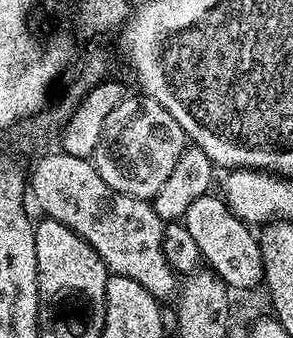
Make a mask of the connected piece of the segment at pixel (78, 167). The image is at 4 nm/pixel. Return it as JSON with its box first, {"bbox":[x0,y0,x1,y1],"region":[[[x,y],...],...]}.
{"bbox":[28,152,180,300],"region":[[[55,152],[55,154],[46,154],[34,166],[34,171],[28,174],[28,190],[38,201],[38,206],[43,211],[45,217],[55,218],[57,222],[72,228],[74,232],[86,241],[95,252],[104,260],[107,271],[110,274],[119,274],[128,276],[136,280],[152,296],[159,300],[165,298],[173,299],[180,290],[180,278],[173,266],[166,258],[166,253],[162,251],[162,217],[154,211],[153,205],[147,199],[128,196],[124,192],[116,192],[116,188],[111,188],[96,172],[93,161],[85,158],[77,158],[71,154]]]}

